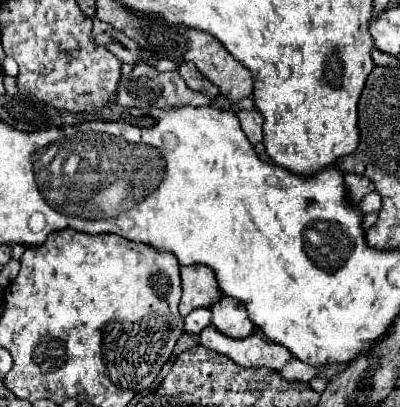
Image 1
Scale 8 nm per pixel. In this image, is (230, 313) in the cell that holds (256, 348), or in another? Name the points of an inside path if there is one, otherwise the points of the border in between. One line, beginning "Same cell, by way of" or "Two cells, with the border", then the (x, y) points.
Two cells, with the border (212, 325), (219, 332), (222, 332), (223, 334), (226, 334), (227, 336), (236, 339), (248, 338), (250, 335), (253, 335), (257, 331)

